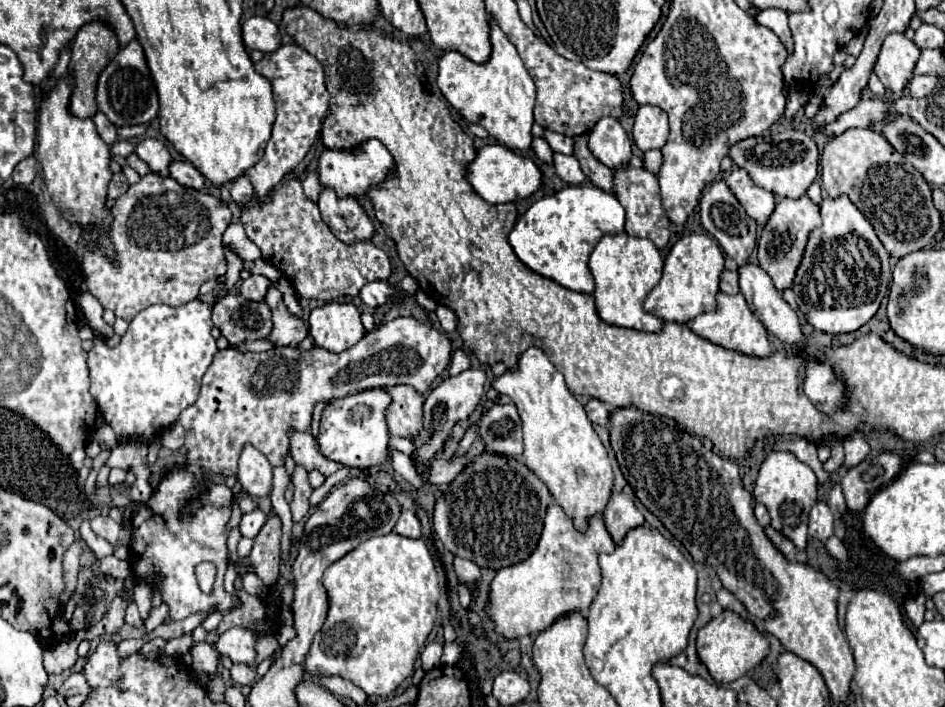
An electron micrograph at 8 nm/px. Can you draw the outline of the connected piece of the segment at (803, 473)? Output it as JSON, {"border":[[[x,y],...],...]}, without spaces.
{"border":[[[777,451],[771,453],[763,467],[759,469],[753,497],[757,503],[765,505],[771,515],[771,527],[779,531],[783,537],[793,541],[797,551],[803,551],[807,545],[807,517],[811,505],[817,501],[817,477],[815,473],[803,465],[793,453]]]}

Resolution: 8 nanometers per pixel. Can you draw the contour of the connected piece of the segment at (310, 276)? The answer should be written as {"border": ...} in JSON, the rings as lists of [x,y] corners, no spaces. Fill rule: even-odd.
{"border":[[[299,179],[283,181],[273,193],[271,201],[255,201],[241,213],[241,225],[247,237],[261,249],[263,261],[277,267],[293,285],[301,299],[333,301],[341,297],[355,297],[369,281],[389,279],[391,265],[387,255],[371,241],[357,241],[347,245],[339,241],[323,223],[317,203],[303,193]]]}

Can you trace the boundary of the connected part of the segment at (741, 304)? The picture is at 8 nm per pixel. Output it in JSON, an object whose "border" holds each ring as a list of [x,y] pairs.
{"border":[[[719,291],[717,293],[717,309],[711,311],[711,313],[697,315],[691,323],[691,329],[699,337],[705,337],[715,345],[735,349],[735,351],[741,351],[745,355],[755,355],[755,357],[769,357],[771,355],[771,347],[769,347],[769,341],[767,341],[767,329],[747,307],[743,293],[727,295],[727,293]]]}

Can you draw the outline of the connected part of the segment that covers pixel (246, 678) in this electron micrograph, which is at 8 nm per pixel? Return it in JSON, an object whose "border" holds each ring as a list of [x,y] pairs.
{"border":[[[233,665],[229,669],[229,673],[231,673],[231,681],[235,685],[249,685],[253,681],[253,677],[255,677],[255,669],[241,667],[241,665]]]}

